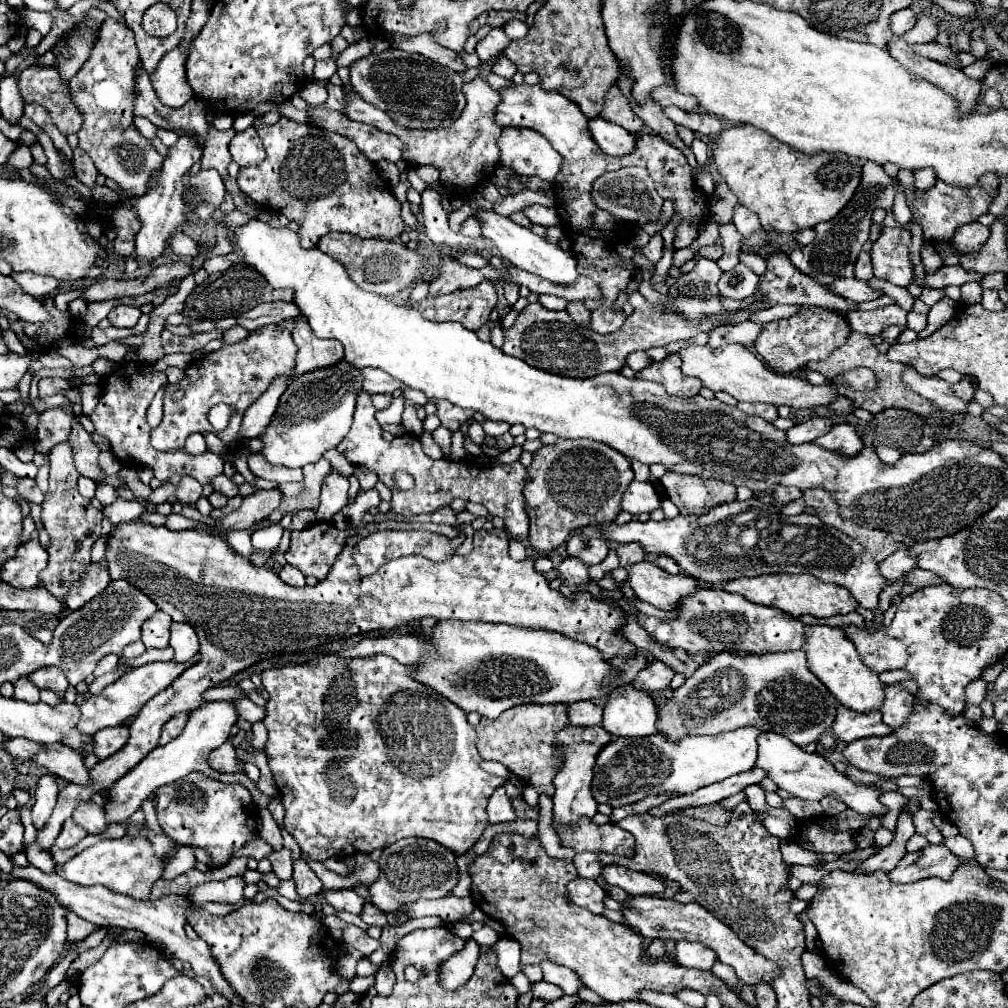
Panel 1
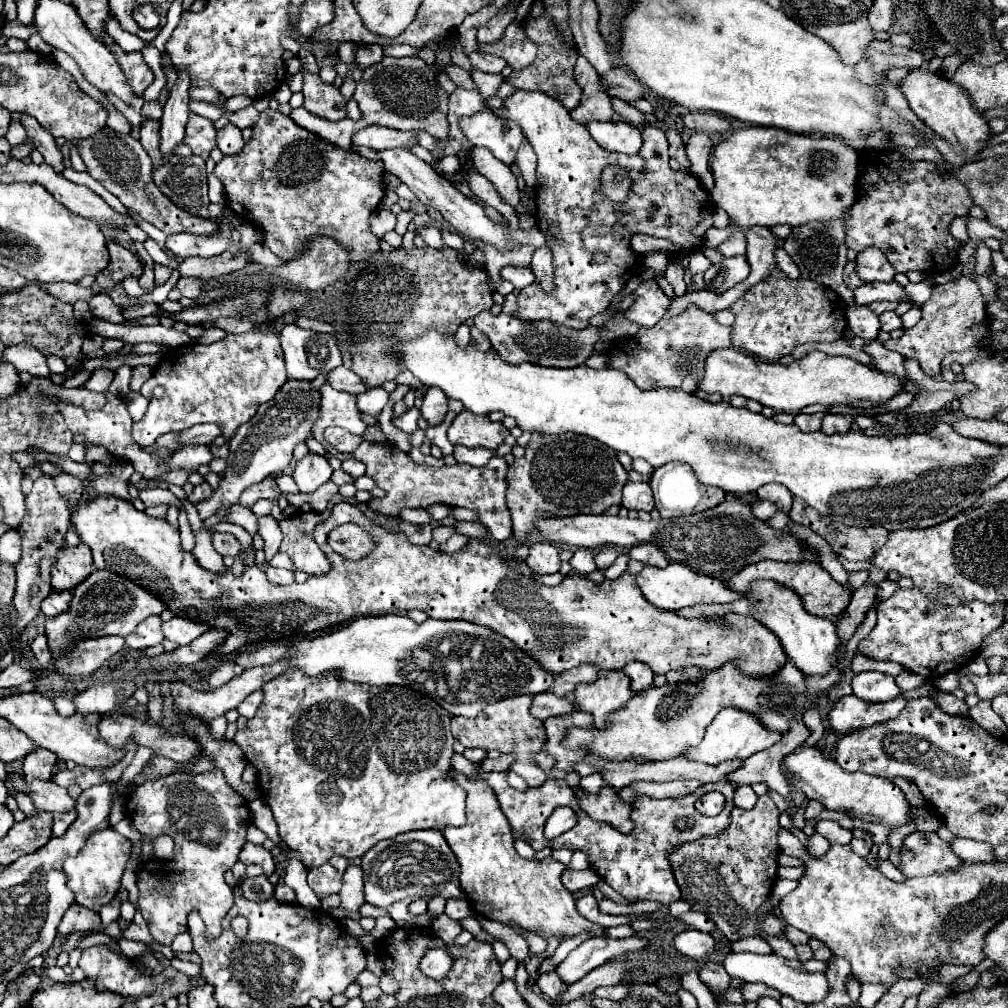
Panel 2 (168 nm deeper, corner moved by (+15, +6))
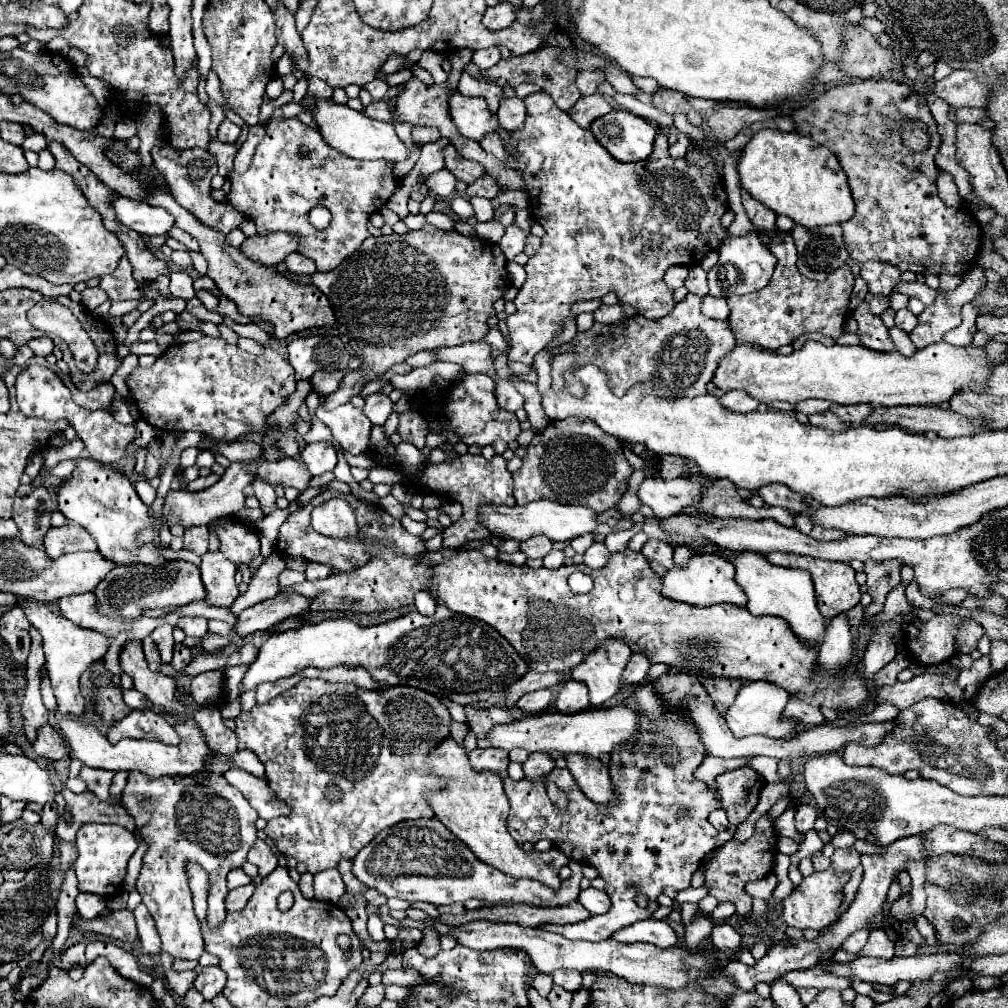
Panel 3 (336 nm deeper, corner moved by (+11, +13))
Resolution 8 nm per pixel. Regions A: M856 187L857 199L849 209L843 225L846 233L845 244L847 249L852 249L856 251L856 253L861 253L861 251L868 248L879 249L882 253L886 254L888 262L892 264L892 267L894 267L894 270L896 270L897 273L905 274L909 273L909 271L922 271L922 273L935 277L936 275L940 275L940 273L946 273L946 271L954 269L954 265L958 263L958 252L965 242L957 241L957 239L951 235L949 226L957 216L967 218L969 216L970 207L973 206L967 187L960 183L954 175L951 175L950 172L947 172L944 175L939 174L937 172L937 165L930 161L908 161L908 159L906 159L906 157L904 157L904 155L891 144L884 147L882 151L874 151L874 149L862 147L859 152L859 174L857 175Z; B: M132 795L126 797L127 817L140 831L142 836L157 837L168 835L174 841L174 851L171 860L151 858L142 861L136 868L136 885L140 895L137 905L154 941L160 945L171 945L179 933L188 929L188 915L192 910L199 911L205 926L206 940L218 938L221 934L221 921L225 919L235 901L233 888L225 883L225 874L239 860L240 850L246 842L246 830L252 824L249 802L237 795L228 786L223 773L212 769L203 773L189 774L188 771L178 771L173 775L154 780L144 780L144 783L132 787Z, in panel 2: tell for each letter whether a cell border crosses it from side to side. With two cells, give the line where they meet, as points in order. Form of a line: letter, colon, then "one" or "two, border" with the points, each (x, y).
A: one
B: one

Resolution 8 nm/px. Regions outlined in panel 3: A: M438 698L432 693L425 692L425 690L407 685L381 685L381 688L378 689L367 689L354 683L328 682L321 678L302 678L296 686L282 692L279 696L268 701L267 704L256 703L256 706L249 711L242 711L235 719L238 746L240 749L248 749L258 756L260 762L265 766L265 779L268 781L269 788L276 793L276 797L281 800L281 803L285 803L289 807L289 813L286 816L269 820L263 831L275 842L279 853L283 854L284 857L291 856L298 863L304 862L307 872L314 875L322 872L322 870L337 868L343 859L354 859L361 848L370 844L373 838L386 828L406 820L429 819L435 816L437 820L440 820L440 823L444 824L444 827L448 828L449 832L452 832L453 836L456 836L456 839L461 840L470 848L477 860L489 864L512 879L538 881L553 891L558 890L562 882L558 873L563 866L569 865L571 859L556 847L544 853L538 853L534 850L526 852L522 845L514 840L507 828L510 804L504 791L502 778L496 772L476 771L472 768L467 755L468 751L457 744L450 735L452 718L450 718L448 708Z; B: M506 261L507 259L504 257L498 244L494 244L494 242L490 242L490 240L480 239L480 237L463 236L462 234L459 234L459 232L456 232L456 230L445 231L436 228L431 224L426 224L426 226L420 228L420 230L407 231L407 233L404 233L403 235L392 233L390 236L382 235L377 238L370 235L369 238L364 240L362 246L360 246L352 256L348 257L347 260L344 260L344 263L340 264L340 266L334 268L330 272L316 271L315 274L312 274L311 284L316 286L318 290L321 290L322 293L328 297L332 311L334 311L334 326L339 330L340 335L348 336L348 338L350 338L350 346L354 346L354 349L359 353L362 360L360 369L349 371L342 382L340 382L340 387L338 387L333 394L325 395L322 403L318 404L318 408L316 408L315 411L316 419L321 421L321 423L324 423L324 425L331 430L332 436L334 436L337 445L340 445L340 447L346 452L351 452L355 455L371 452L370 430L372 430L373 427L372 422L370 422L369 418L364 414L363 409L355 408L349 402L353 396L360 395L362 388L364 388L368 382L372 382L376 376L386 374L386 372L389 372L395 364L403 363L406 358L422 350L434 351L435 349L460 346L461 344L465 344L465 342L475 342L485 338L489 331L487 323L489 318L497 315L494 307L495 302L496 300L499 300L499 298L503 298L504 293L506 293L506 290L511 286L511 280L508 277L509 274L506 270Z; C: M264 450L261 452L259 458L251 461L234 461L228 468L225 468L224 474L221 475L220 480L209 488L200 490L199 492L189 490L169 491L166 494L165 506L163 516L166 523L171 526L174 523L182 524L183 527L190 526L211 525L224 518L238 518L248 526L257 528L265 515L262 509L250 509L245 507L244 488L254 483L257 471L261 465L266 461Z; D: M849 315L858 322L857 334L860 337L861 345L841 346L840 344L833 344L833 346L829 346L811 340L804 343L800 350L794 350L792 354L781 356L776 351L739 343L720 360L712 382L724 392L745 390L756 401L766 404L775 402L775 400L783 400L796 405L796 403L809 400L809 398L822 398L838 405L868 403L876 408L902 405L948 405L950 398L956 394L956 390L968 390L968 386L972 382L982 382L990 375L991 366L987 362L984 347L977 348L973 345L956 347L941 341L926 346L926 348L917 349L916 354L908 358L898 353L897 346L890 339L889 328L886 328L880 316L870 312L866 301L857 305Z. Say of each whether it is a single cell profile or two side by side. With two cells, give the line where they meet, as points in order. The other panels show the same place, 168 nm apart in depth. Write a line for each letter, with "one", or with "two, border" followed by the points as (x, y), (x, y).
A: two, border (450, 737), (427, 759), (427, 764), (447, 780), (444, 787), (426, 795), (434, 815)
B: two, border (322, 401), (327, 408), (333, 408), (345, 402), (348, 403)
C: one
D: two, border (860, 345), (875, 351), (897, 351)

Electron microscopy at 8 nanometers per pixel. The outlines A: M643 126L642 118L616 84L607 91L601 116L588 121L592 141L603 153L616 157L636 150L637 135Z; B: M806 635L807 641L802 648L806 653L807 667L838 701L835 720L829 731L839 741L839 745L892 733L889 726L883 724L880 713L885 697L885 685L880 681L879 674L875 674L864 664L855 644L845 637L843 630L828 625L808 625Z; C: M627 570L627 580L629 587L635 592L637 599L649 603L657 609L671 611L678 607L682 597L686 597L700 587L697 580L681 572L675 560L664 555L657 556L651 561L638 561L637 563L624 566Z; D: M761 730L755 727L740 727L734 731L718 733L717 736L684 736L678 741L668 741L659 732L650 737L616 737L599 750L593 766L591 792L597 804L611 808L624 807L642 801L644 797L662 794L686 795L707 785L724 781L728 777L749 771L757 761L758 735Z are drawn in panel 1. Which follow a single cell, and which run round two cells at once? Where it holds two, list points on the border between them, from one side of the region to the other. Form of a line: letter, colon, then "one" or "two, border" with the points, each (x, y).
A: two, border (600, 117), (615, 122), (636, 135)
B: two, border (838, 704), (843, 704), (857, 712), (879, 711)
C: two, border (651, 562), (667, 572), (673, 574), (681, 573)
D: one

